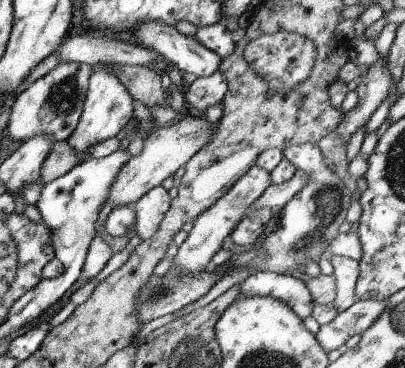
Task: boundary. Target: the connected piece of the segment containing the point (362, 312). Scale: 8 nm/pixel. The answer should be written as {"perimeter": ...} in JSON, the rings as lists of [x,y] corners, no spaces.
{"perimeter":[[[374,300],[354,301],[349,308],[337,313],[331,322],[320,326],[314,334],[317,344],[323,352],[331,352],[342,348],[343,343],[355,333],[361,333],[369,328],[369,324],[379,318],[379,314],[387,308],[387,301]]]}

